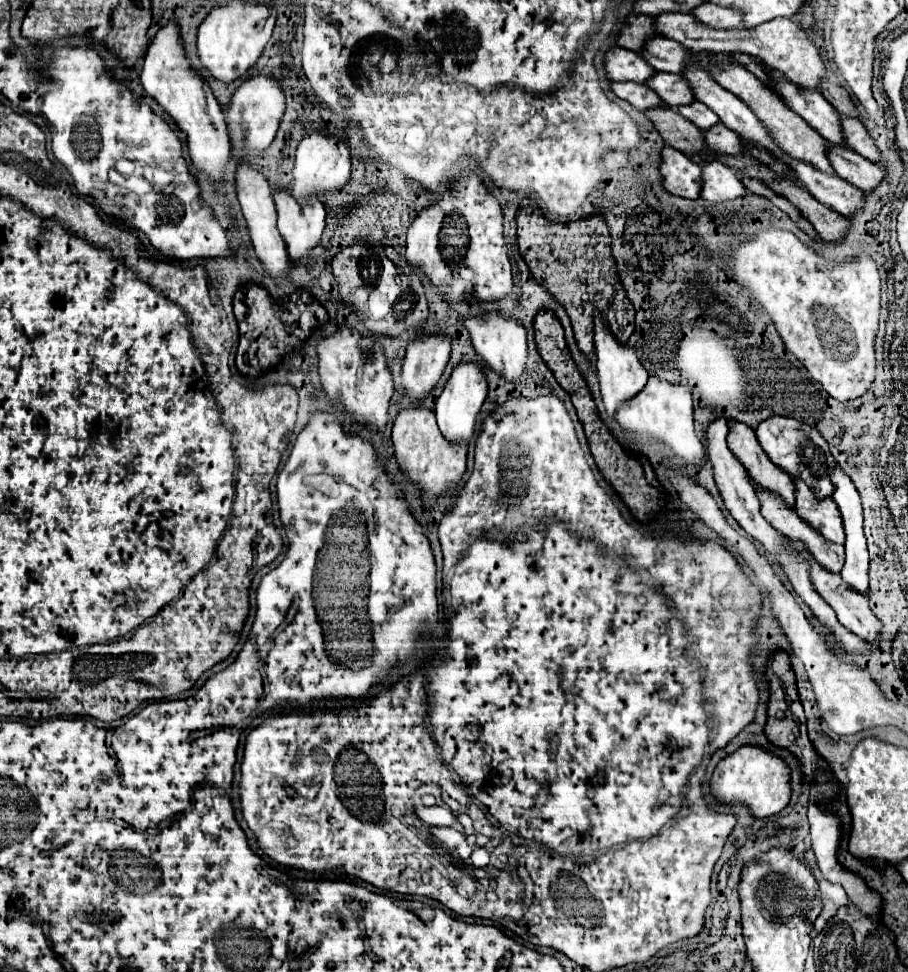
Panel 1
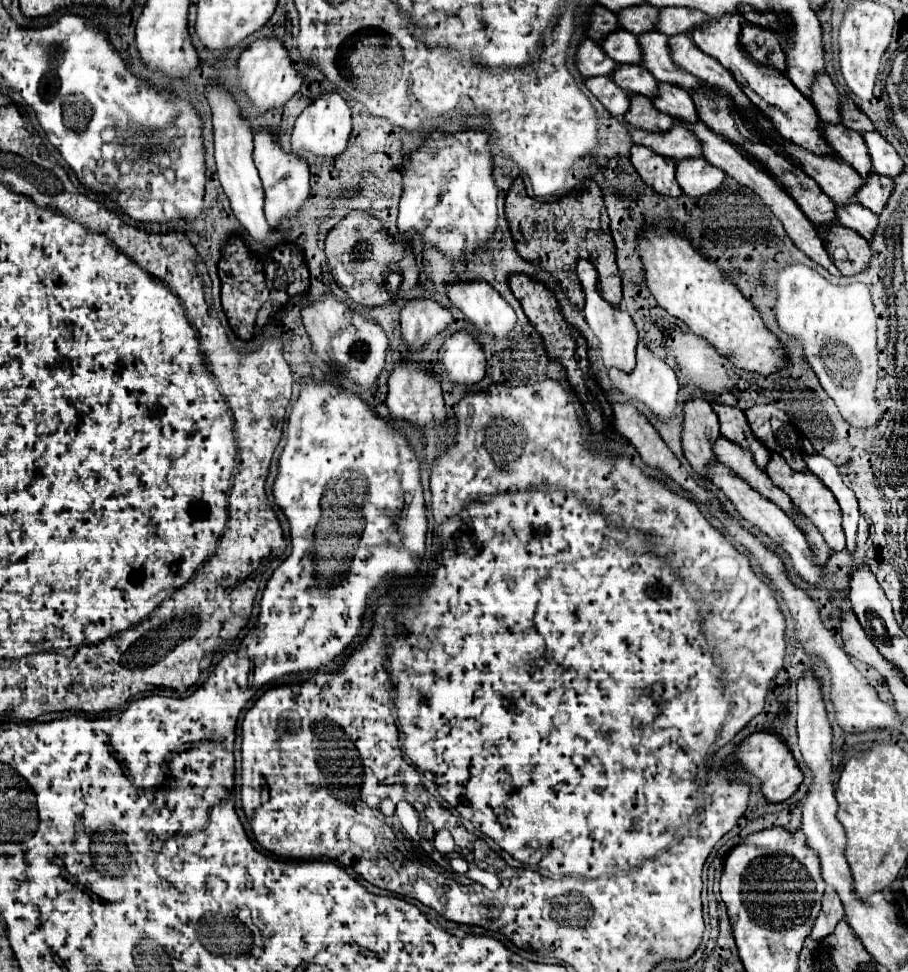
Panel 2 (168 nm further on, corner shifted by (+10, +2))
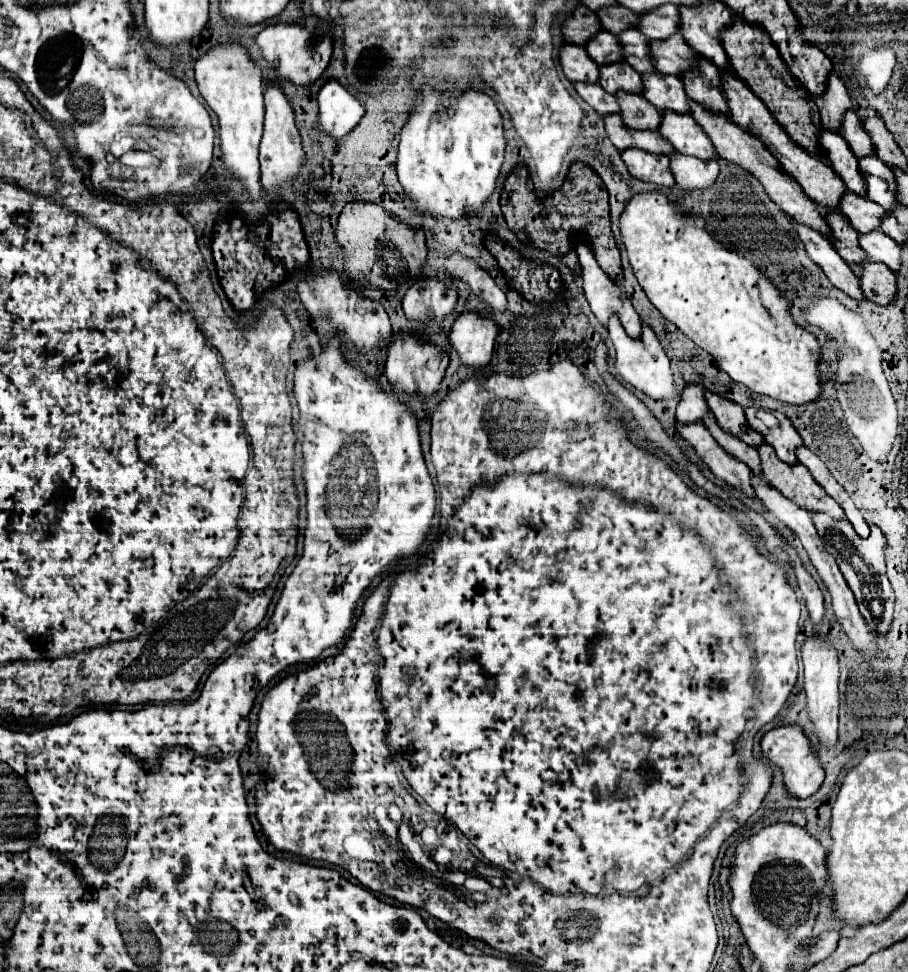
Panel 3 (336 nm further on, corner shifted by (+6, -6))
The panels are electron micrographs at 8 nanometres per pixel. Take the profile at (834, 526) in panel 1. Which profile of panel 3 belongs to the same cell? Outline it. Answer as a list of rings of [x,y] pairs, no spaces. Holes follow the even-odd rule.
[[[768,443],[760,445],[758,453],[762,459],[764,477],[782,495],[808,509],[810,513],[826,513],[832,519],[846,519],[844,509],[812,479],[804,465],[796,463],[790,467],[788,463],[780,461]]]

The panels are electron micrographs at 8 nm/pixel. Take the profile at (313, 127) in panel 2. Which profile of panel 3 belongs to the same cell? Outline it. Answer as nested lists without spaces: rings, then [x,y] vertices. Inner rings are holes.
[[[328,81],[318,93],[316,129],[336,141],[344,139],[362,119],[364,107],[338,81]]]

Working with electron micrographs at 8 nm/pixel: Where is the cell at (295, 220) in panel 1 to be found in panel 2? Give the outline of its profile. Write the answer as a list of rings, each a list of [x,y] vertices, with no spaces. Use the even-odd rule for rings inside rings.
[[[260,127],[258,131],[254,131],[254,163],[256,163],[256,169],[262,179],[262,187],[264,187],[266,221],[270,227],[274,227],[280,223],[282,217],[298,211],[298,207],[304,205],[304,201],[308,199],[308,195],[310,195],[308,163],[300,157],[284,153],[276,135],[268,127]]]

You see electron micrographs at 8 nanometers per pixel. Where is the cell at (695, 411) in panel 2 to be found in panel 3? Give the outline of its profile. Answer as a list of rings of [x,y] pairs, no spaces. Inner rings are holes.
[[[686,385],[682,391],[682,399],[678,403],[676,411],[676,421],[680,425],[690,425],[690,423],[700,423],[704,415],[710,413],[710,407],[706,405],[704,399],[704,389],[696,385]]]

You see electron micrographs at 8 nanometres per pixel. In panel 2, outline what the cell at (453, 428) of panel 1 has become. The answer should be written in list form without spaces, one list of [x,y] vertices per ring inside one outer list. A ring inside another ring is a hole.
[[[464,329],[456,331],[444,341],[438,357],[446,367],[450,381],[460,383],[466,389],[478,383],[486,373],[486,355],[480,343],[474,341],[474,337]]]

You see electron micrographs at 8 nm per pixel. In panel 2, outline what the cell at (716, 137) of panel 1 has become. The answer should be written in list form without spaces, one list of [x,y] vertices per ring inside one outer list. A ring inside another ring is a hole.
[[[676,121],[676,127],[672,127],[672,131],[666,131],[666,133],[642,131],[628,123],[624,127],[630,131],[630,139],[636,145],[644,145],[668,159],[680,161],[686,157],[700,157],[700,141],[678,121]]]

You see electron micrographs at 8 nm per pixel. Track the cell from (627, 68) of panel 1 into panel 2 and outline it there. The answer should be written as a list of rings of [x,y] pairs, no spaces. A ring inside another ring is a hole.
[[[584,39],[576,51],[576,67],[582,73],[582,77],[594,77],[610,75],[616,69],[616,63],[608,55],[604,55],[596,41]]]

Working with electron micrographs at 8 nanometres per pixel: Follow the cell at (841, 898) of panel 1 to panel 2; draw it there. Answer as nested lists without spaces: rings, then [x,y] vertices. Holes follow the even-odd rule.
[[[824,899],[820,915],[812,929],[812,939],[822,941],[826,935],[830,935],[836,929],[836,925],[838,925],[838,921],[842,921],[842,917],[844,917],[844,907],[842,907],[840,899]]]

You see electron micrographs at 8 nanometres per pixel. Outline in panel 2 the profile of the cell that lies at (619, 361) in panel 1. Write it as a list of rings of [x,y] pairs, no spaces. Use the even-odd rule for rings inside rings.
[[[578,259],[578,279],[582,283],[584,289],[584,297],[586,297],[586,305],[584,305],[584,313],[586,313],[586,323],[590,325],[590,329],[594,331],[594,335],[600,341],[600,353],[602,353],[602,361],[604,365],[622,369],[622,371],[632,371],[636,365],[636,343],[638,343],[638,331],[636,325],[632,321],[632,317],[622,311],[620,307],[612,307],[608,301],[602,299],[602,295],[598,293],[596,287],[596,267],[592,267],[592,263],[588,259]]]

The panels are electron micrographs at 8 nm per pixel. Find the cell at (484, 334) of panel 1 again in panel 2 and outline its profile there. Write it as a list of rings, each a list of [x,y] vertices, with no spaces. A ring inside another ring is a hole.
[[[484,279],[454,281],[448,297],[466,315],[466,319],[496,339],[506,337],[516,325],[514,309]]]

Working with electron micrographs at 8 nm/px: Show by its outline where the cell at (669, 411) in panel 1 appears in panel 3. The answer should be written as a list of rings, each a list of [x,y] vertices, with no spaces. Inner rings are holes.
[[[616,317],[610,319],[608,333],[610,333],[610,339],[612,339],[614,349],[616,349],[614,367],[616,367],[616,371],[624,383],[632,385],[634,389],[642,391],[644,395],[648,395],[652,399],[670,399],[670,397],[674,397],[674,377],[670,371],[670,359],[666,357],[666,353],[664,353],[662,345],[658,343],[654,331],[646,323],[642,327],[644,327],[642,337],[630,339],[626,335],[626,331],[620,327],[620,321]]]

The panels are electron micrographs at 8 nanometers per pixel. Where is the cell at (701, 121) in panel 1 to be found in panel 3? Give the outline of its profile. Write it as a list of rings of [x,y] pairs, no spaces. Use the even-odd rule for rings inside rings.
[[[644,75],[644,97],[658,109],[658,111],[676,111],[676,113],[690,113],[690,99],[684,91],[682,79],[676,75]]]

